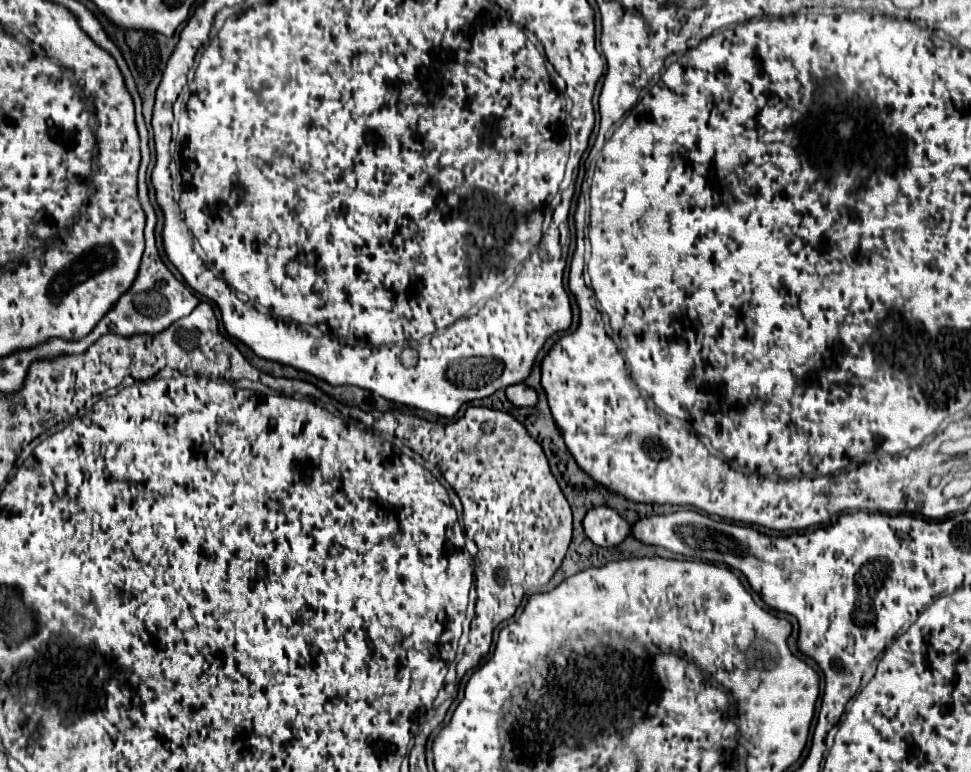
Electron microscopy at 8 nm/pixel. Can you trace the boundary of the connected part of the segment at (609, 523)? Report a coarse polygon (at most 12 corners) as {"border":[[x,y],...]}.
{"border":[[608,506],[584,518],[586,536],[602,548],[628,536],[628,522]]}

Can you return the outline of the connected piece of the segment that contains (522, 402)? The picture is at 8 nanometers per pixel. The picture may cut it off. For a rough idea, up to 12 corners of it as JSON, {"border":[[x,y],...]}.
{"border":[[528,384],[506,388],[514,406],[536,406],[538,392]]}

